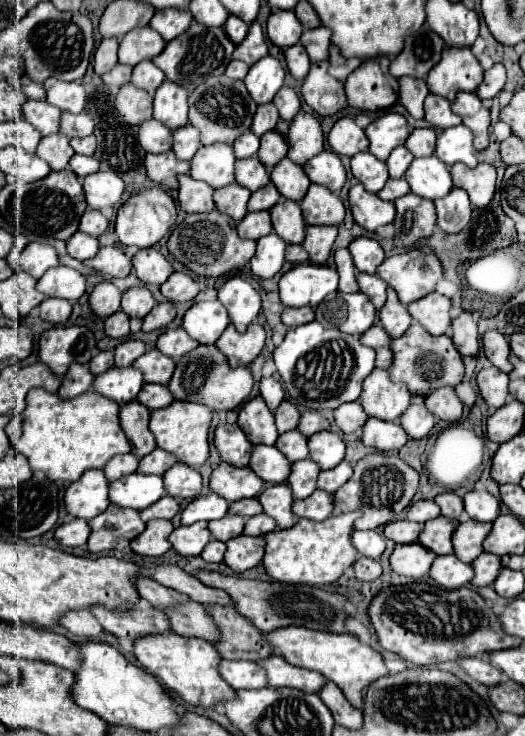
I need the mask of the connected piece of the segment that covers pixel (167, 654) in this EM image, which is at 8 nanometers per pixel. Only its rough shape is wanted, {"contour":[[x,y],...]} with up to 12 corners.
{"contour":[[174,632],[144,636],[144,670],[188,704],[236,698],[220,652]]}

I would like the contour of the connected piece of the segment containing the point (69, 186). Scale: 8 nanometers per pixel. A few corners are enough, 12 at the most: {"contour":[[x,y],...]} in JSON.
{"contour":[[72,170],[26,186],[20,226],[68,240],[86,210]]}

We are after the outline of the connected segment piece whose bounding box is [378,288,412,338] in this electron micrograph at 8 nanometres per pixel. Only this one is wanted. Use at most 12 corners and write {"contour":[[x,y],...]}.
{"contour":[[388,288],[380,322],[390,338],[412,324],[406,306]]}

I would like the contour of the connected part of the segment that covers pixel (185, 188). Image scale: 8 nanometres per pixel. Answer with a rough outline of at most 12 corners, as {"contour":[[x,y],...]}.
{"contour":[[178,176],[178,204],[188,214],[214,210],[206,182]]}

